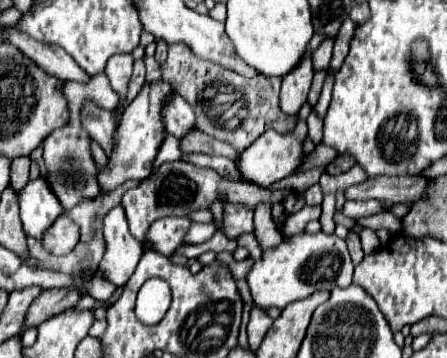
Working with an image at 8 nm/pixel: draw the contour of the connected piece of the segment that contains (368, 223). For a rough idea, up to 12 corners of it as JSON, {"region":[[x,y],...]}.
{"region":[[387,211],[358,218],[362,227],[402,231],[401,220]]}

